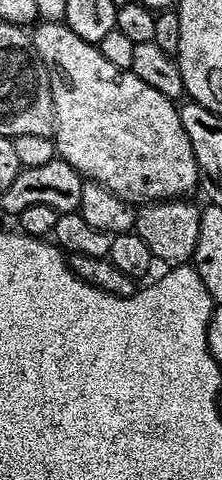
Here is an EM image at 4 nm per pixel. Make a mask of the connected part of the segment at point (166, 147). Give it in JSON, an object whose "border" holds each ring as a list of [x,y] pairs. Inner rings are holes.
{"border":[[[45,20],[31,29],[32,44],[48,67],[52,101],[56,115],[54,139],[59,159],[65,160],[85,181],[101,184],[127,204],[143,206],[191,197],[196,183],[201,183],[200,167],[186,130],[182,126],[180,108],[154,86],[146,86],[127,68],[119,68],[102,58],[97,45],[74,34],[67,24]]]}

